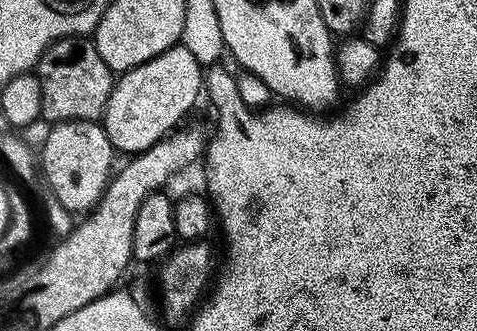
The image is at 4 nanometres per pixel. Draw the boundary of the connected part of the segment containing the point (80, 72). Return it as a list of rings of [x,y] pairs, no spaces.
[[[86,37],[62,38],[43,53],[37,67],[41,84],[40,117],[49,124],[56,122],[93,122],[102,115],[113,85],[113,71],[101,59],[94,41]]]

